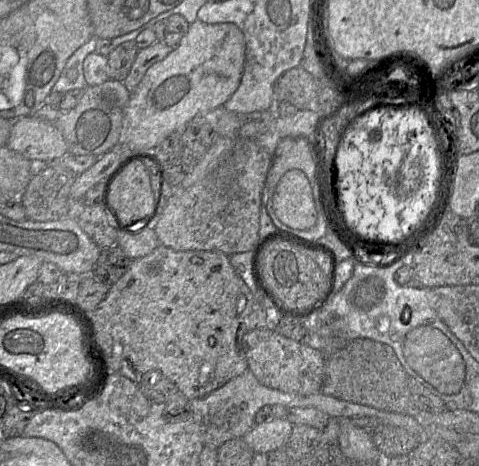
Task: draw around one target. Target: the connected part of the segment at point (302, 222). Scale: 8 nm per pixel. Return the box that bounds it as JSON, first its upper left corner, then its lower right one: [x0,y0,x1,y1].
[274,169,318,230]

